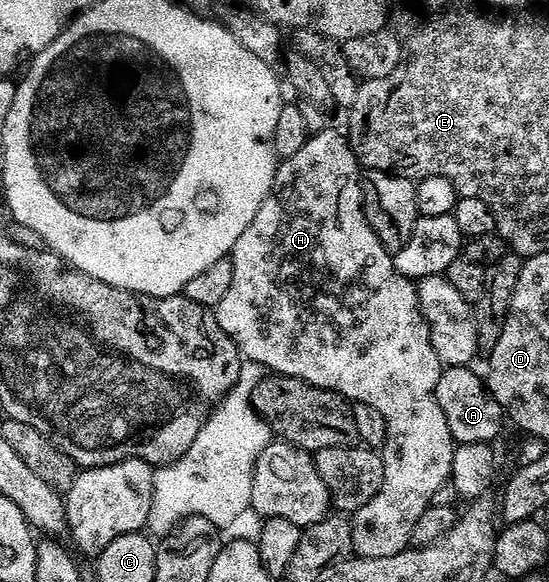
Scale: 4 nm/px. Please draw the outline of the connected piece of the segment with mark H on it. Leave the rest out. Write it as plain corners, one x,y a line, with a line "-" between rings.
324,129
305,141
293,157
282,160
275,168
275,180
271,191
265,197
261,209
249,221
245,233
237,237
229,256
233,265
233,281
225,297
221,297
219,304
213,308
214,322
219,324
219,329
227,335
227,338
235,342
236,352
263,367
268,367
268,372
280,377
303,379
310,387
322,387
331,393
338,393
342,398
352,404
364,403
373,405
381,417
385,417
387,426
387,439
383,442
381,454
383,457
383,480
381,489
361,509
357,509
350,516
351,528
353,529
353,552
361,559
376,559
377,557
393,557
397,553
408,550
411,543
411,534
419,519
428,514
427,506
431,498
442,489
451,478
451,466
453,465
453,453
457,446
455,438
451,435
449,421
445,421
445,413
441,413
441,405
437,405
435,386
445,370
445,364
437,357
437,353
431,344
431,327
427,324
427,316
423,314
421,300
415,292
416,284
406,279
395,267
392,252
387,251
381,245
381,241
369,225
369,221
363,212
363,185
361,182
361,168
357,157
353,153
351,144
346,134
338,135
332,129

